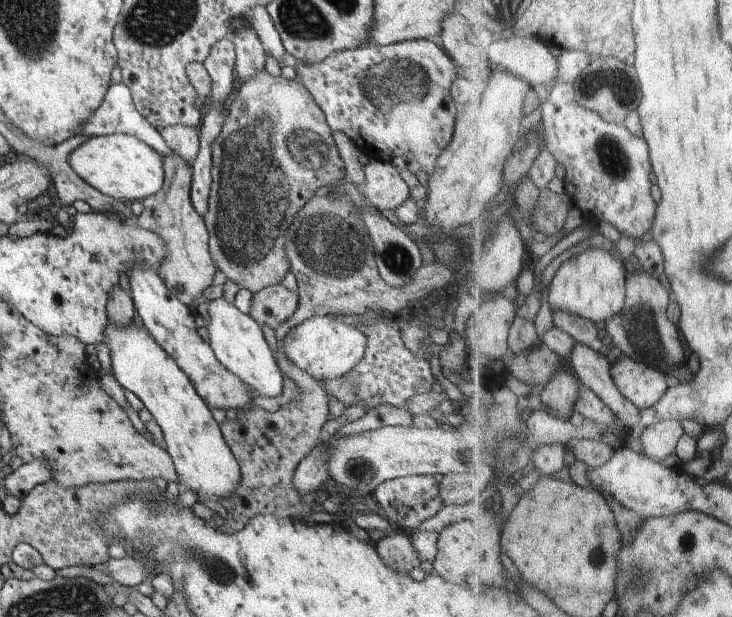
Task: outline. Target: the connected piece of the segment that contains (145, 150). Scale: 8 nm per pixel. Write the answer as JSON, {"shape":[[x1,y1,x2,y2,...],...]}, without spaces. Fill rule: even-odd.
{"shape":[[126,134,90,137,69,154,67,161,72,170,92,188,130,204,156,194,165,178,162,156,149,144]]}

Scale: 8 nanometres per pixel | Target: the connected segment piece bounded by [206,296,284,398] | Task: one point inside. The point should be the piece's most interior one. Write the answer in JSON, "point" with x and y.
{"point":[237,340]}

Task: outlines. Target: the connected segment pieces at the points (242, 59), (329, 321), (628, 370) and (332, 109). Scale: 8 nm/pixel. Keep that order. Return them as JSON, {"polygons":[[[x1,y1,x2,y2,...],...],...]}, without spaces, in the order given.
{"polygons":[[[242,25,240,30,233,30,230,37,235,46,236,74,243,80,254,78,266,62,267,53,256,34,256,30,249,25]],[[316,315,290,328,280,348,294,366,298,366,322,384,350,372,364,358,366,342,366,335,361,330,356,330,354,325,330,318,330,315]],[[623,356,614,364,614,376,622,392,640,408,657,406,670,390,670,378,662,370]],[[438,39,408,40,389,45,364,44,362,47,338,51,320,60,320,62,314,62,314,64,298,64,295,68,298,80,312,94,314,102,320,106,320,110,326,116,326,122,333,132,336,130,344,132,348,138,355,142,359,150,369,156,370,159,391,162,400,171,410,170,415,175,420,174,420,172,426,172,426,174,431,175,434,172,434,168,436,168,441,151,451,142,459,113,451,95,451,86,464,69,445,52]]]}

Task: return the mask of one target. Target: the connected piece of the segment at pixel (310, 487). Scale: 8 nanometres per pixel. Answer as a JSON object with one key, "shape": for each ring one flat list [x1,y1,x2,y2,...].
{"shape":[[319,442,306,458,301,459,292,473,291,488,300,496,314,494,319,486,328,480,328,452,322,450]]}

